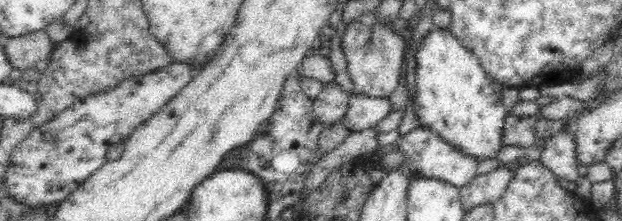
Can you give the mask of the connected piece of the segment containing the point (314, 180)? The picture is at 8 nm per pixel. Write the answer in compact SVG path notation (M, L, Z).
M372 128L350 133L343 143L320 157L306 178L306 185L316 189L330 175L331 171L343 163L367 157L373 153L379 147L377 145L378 135Z

